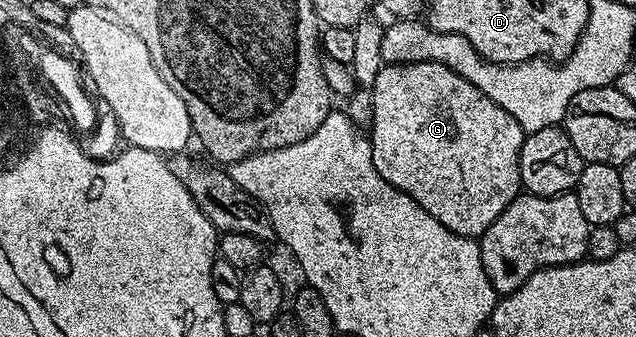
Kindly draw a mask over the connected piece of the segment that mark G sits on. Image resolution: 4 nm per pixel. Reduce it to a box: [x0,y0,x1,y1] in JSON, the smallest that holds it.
[368,62,523,238]

